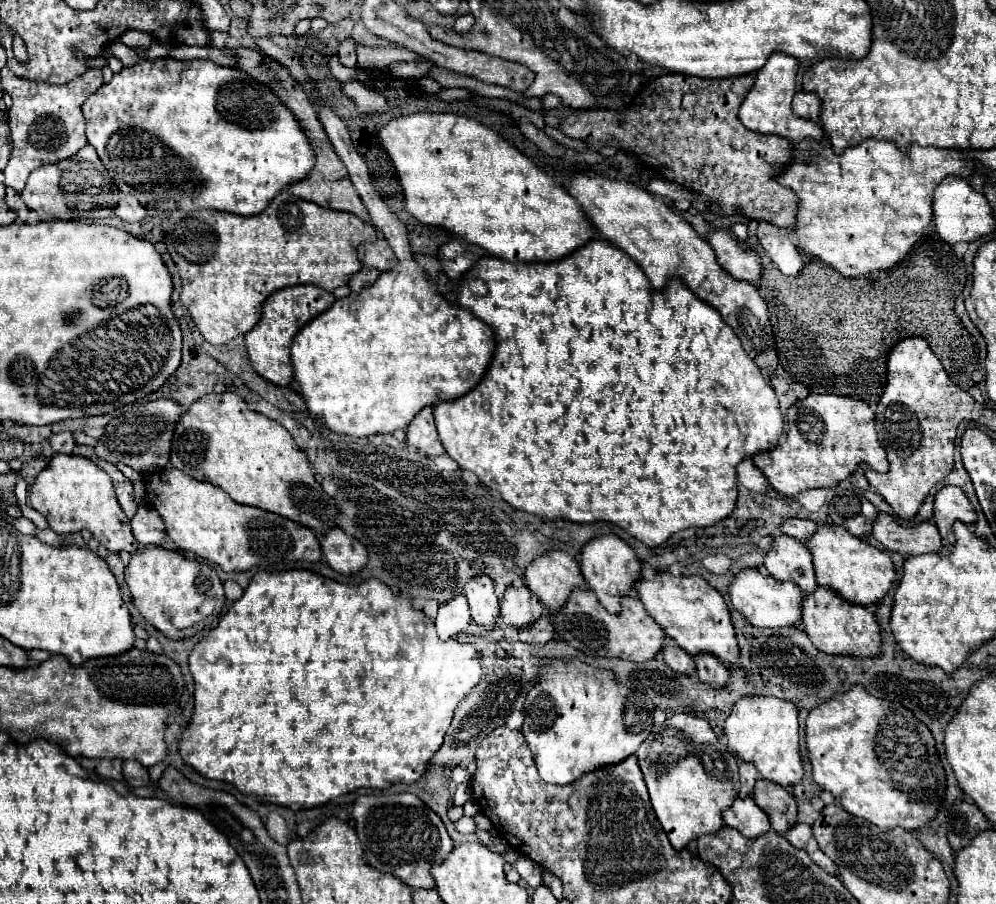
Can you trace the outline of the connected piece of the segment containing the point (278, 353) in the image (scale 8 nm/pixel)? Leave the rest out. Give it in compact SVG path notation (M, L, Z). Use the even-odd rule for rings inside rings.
M312 284L290 286L274 292L262 306L260 322L244 336L252 368L268 382L276 386L288 386L294 380L294 370L290 366L290 346L294 336L298 334L298 330L302 330L302 326L306 326L306 322L314 320L318 314L330 308L334 300L336 298L332 296L332 292Z

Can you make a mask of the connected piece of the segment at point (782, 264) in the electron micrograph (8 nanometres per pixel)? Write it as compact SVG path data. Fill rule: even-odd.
M758 222L758 242L768 252L772 262L786 276L798 276L804 268L804 258L798 254L796 244L788 230L772 226L768 222Z

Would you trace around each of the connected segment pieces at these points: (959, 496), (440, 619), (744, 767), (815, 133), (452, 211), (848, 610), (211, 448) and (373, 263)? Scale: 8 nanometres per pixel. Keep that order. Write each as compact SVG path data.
M946 486L936 494L936 500L934 500L934 524L938 526L942 540L946 544L954 544L952 524L956 520L964 524L974 524L976 512L970 506L970 500L966 498L962 488Z
M458 594L454 600L440 606L436 616L438 638L442 640L456 638L458 634L466 632L470 624L472 624L472 616L470 616L470 608L464 594Z
M740 762L740 798L746 798L746 796L752 796L752 790L754 790L754 784L756 780L760 778L758 770L752 766L752 764L746 764L746 762Z
M782 52L772 54L766 66L756 72L756 82L740 106L740 120L748 130L782 136L794 142L800 142L802 138L814 138L814 140L824 138L824 130L820 130L818 124L804 118L796 118L796 114L792 112L790 104L796 94L796 72L798 72L798 60Z
M420 112L420 114L410 114L410 116L400 116L396 120L390 120L386 126L382 126L378 130L378 136L380 136L380 142L382 142L384 150L388 152L388 156L392 158L392 162L394 162L394 166L398 170L400 184L402 184L404 194L406 194L406 210L418 222L422 222L422 224L446 228L446 230L462 236L470 244L478 244L478 246L486 248L492 256L496 256L500 260L508 260L508 262L556 262L560 258L566 258L574 250L582 248L592 238L598 238L592 222L588 220L588 216L584 214L584 210L578 206L578 202L568 194L568 190L562 184L558 184L550 174L546 174L544 170L540 170L516 146L512 146L502 136L498 136L494 130L490 130L488 126L484 126L484 124L480 124L476 120L470 120L470 118L464 118L464 116L458 116L458 114L430 114L430 112Z
M818 586L814 594L804 596L802 600L802 628L810 636L812 644L826 654L844 654L844 656L868 656L876 658L882 654L880 630L872 610L864 606L850 604L836 596L832 590Z
M234 392L206 394L182 414L176 424L170 460L174 468L190 478L220 486L238 504L290 518L320 532L320 536L338 526L334 500L316 482L306 454L296 446L290 432L264 414L250 410Z
M378 238L376 242L364 242L358 248L358 258L364 266L368 268L376 268L380 272L392 270L396 266L396 256L392 252L392 248L388 246L388 242L384 238Z

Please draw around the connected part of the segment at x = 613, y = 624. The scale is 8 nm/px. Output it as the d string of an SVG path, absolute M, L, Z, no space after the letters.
M574 590L568 604L556 616L550 618L556 624L556 636L572 644L586 656L608 656L632 662L646 662L652 660L664 648L666 634L662 634L662 626L646 612L644 604L636 598L622 598L622 614L614 616L604 610L592 590Z

